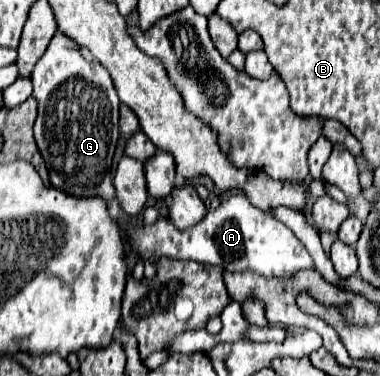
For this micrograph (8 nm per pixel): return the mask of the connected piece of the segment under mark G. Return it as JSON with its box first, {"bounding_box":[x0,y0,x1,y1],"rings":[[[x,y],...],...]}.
{"bounding_box":[30,32,120,206],"rings":[[[56,32],[30,80],[34,84],[32,96],[38,100],[34,140],[50,172],[52,186],[78,198],[100,196],[110,206],[114,198],[110,166],[118,140],[120,102],[108,70],[86,48]]]}

